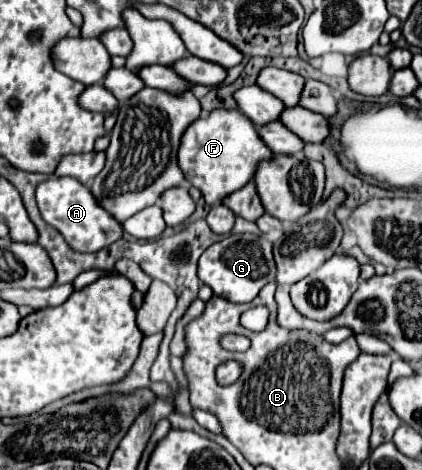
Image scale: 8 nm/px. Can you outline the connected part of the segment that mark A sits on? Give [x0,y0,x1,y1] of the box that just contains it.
[37,175,123,253]

